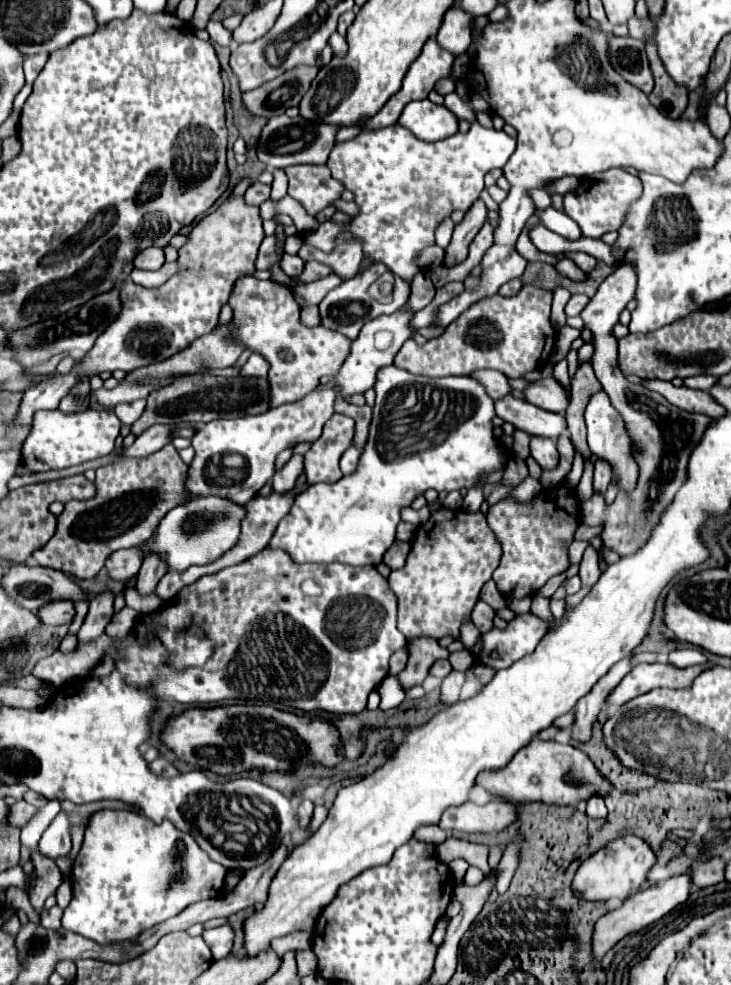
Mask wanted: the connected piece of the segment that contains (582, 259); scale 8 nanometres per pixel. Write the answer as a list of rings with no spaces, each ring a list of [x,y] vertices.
[[[583,252],[565,253],[565,256],[573,259],[576,265],[585,273],[592,271],[597,264],[597,259]]]

